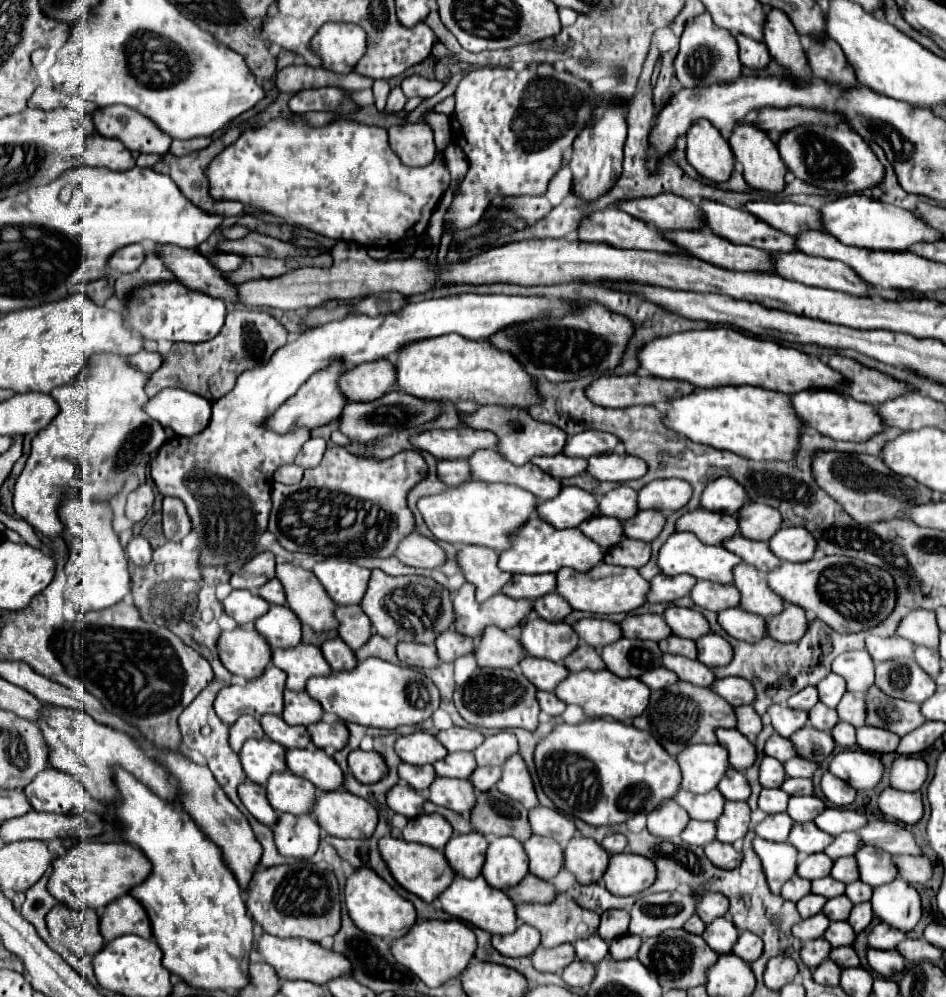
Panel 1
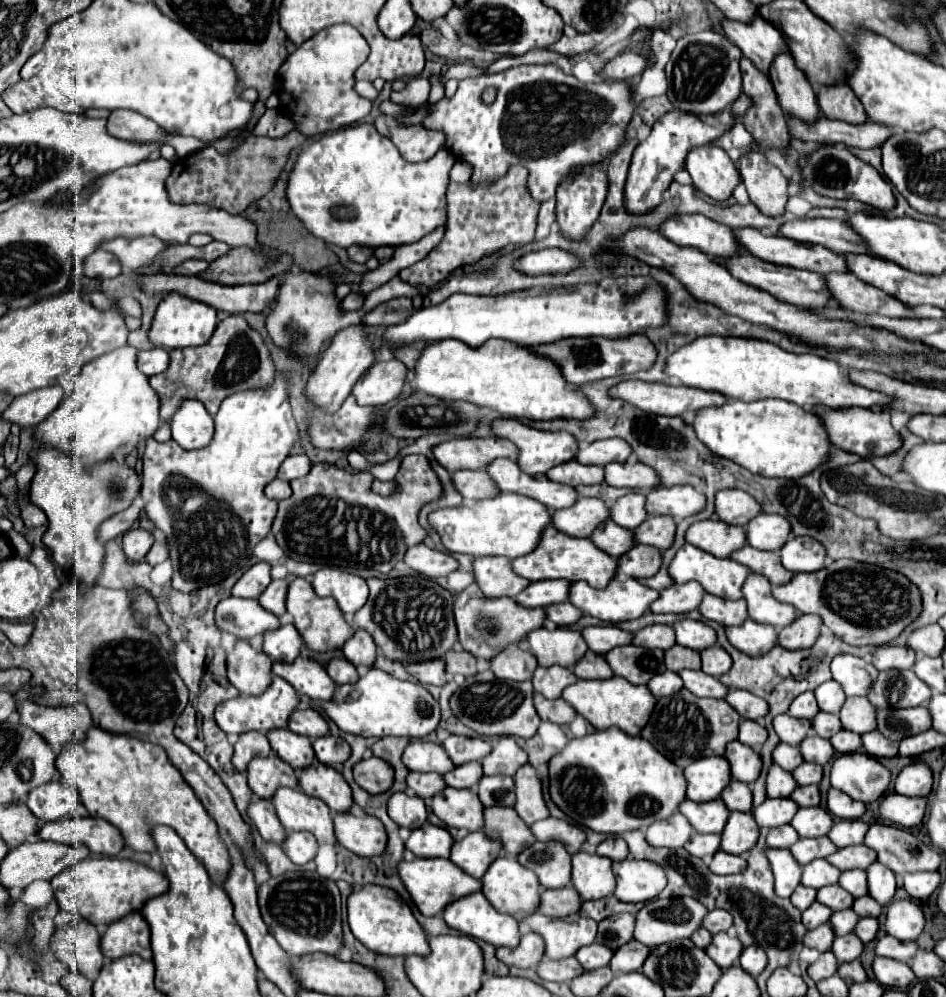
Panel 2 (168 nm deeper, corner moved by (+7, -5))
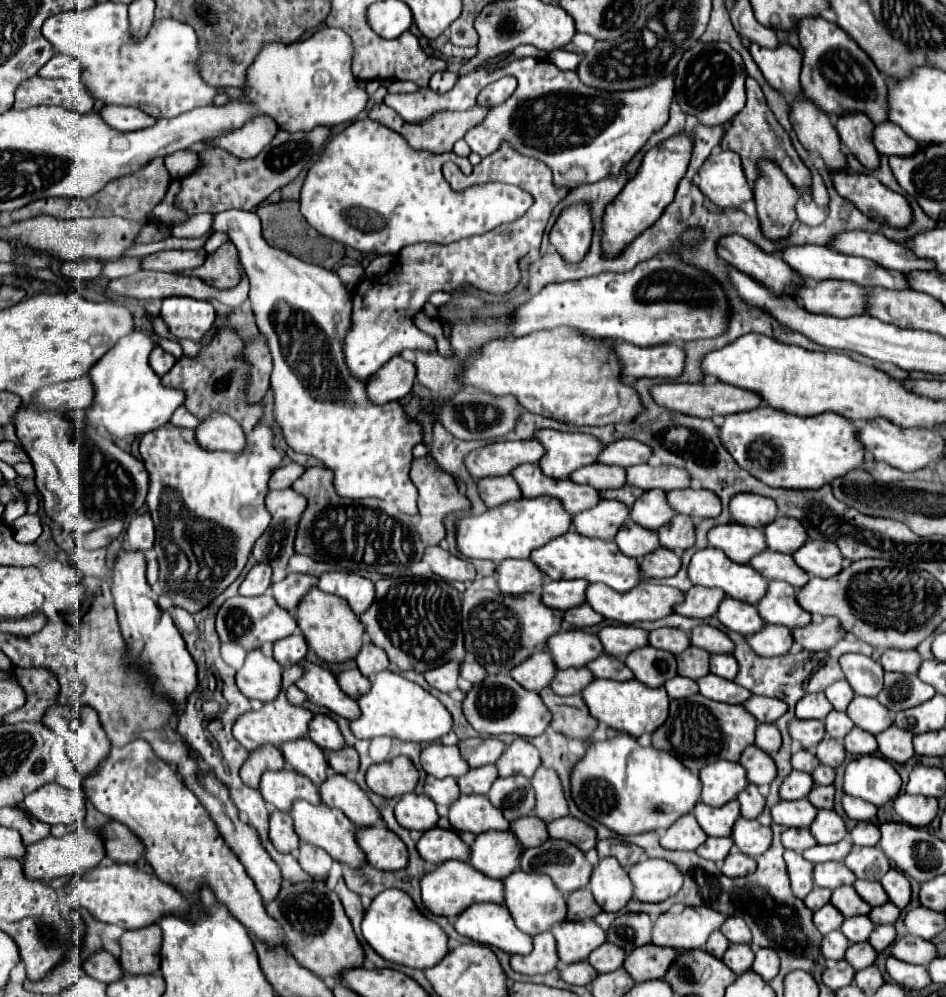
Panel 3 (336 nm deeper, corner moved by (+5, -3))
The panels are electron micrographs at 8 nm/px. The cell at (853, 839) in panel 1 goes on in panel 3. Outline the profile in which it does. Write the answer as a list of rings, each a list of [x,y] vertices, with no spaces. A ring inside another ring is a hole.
[[[853,847],[843,863],[857,875],[857,879],[879,881],[881,875],[891,869],[891,863],[879,847]]]

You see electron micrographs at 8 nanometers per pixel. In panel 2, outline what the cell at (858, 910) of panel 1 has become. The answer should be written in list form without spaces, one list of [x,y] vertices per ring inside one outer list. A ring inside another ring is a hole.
[[[865,917],[859,921],[859,925],[855,927],[855,933],[859,935],[859,939],[863,943],[871,943],[877,939],[877,933],[879,933],[879,921],[873,919],[873,917]]]

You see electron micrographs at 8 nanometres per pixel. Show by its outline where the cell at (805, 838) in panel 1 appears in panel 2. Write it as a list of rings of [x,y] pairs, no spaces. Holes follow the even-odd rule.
[[[819,837],[819,839],[799,839],[793,847],[791,853],[797,859],[799,865],[807,865],[813,859],[819,857],[829,857],[831,853],[835,853],[835,845],[827,839],[827,837]]]

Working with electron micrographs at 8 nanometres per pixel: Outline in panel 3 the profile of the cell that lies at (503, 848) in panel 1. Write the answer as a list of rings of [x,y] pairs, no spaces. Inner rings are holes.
[[[517,869],[503,879],[503,893],[505,893],[503,903],[509,909],[515,925],[531,937],[541,931],[549,931],[553,923],[561,923],[565,919],[565,897],[557,891],[549,875],[525,873]]]

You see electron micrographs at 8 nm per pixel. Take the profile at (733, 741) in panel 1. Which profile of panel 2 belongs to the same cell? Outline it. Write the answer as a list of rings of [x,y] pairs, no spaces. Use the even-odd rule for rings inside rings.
[[[733,741],[733,743],[727,745],[725,757],[731,763],[733,779],[751,785],[761,775],[763,761],[761,761],[761,755],[755,749],[751,749],[751,747],[747,747],[739,741]]]

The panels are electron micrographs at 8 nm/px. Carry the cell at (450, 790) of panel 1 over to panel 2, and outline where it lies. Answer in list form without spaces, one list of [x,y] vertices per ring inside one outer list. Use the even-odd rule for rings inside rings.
[[[447,787],[443,793],[431,799],[431,811],[447,825],[455,829],[481,831],[483,829],[483,803],[471,789]]]

